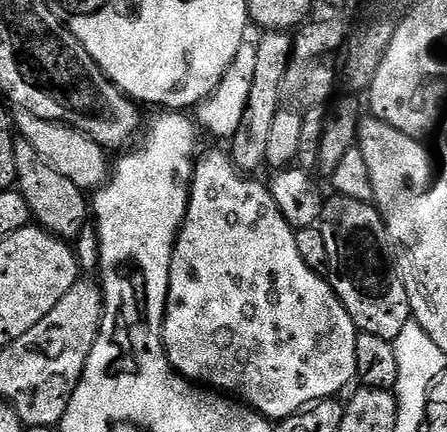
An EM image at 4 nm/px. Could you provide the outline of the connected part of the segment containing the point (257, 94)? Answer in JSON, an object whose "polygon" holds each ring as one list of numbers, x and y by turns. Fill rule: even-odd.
{"polygon":[[265,31,255,41,255,75,251,78,251,95,247,95,247,107,243,107,243,120,239,131,228,142,227,152,235,167,246,175,256,174,257,168,265,165,267,135,271,119,277,114,283,95,285,72,289,68,289,54,292,52,291,37,285,31]]}

